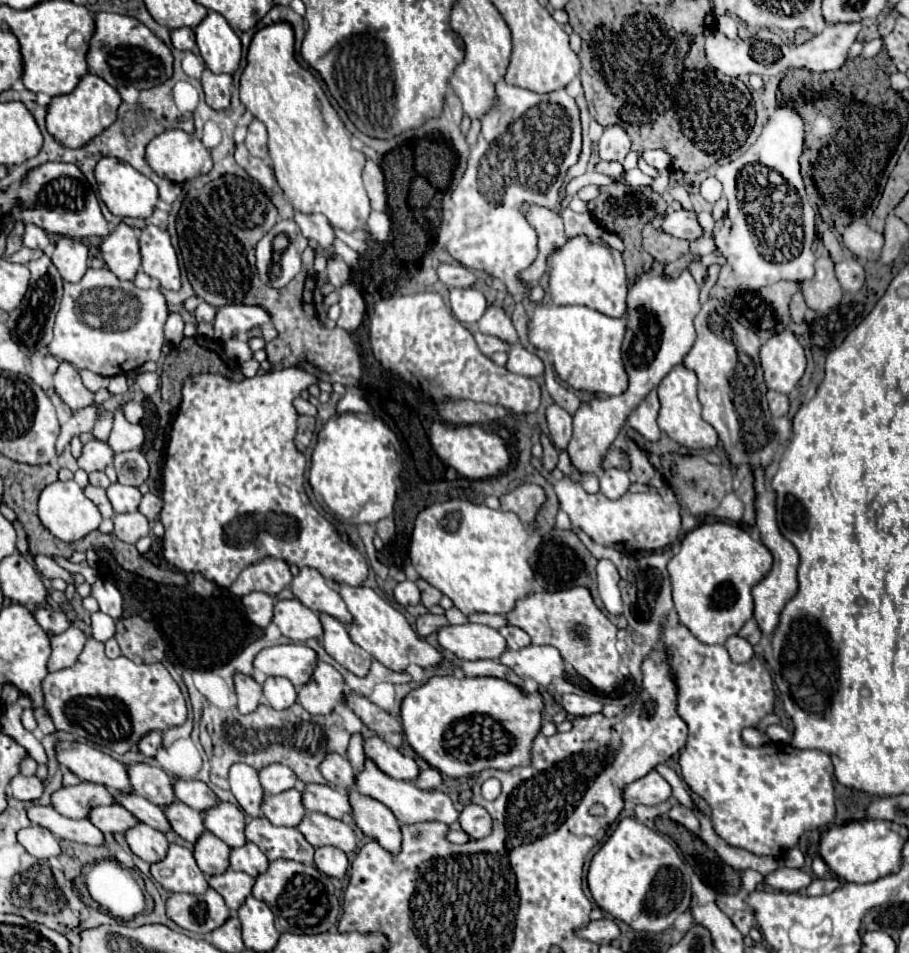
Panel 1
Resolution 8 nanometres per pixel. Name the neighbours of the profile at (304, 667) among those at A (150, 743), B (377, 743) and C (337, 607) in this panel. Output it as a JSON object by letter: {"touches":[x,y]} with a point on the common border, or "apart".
{"A":"apart","B":"apart","C":"apart"}

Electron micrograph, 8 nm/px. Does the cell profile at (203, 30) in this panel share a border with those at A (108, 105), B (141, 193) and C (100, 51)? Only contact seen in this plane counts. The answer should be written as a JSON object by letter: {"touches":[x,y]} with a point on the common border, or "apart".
{"A":"apart","B":"apart","C":"apart"}

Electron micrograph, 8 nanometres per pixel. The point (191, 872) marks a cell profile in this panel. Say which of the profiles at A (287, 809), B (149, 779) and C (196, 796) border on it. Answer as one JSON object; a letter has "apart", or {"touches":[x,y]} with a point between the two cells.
{"A":"apart","B":"apart","C":"apart"}

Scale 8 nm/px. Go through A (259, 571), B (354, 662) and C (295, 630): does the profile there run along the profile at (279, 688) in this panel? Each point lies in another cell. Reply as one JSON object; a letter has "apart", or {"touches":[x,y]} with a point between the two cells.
{"A":"apart","B":"apart","C":"apart"}

